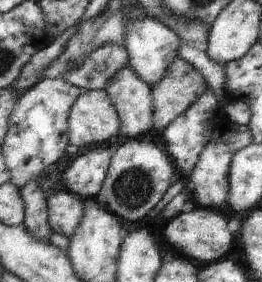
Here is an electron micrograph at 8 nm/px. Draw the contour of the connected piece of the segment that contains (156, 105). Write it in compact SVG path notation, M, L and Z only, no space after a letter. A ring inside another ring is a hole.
M181 57L175 58L165 78L157 86L150 86L153 129L165 130L209 88L205 78L189 62Z

